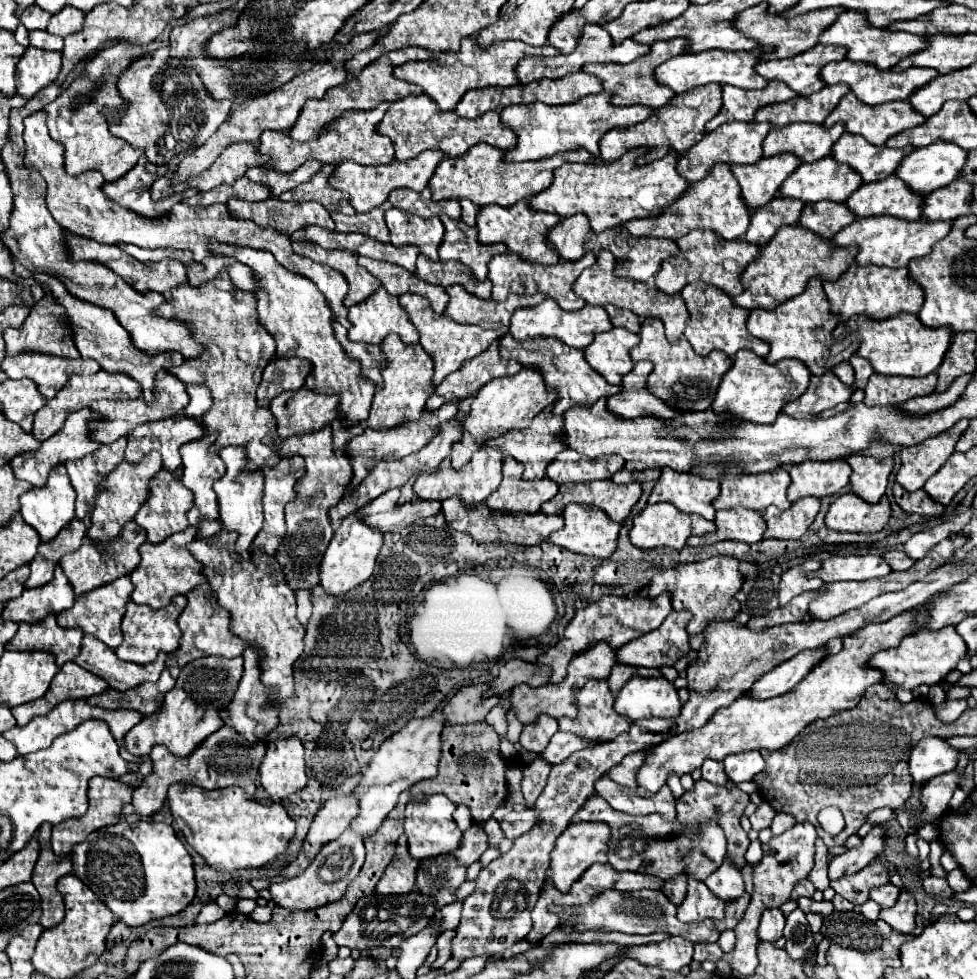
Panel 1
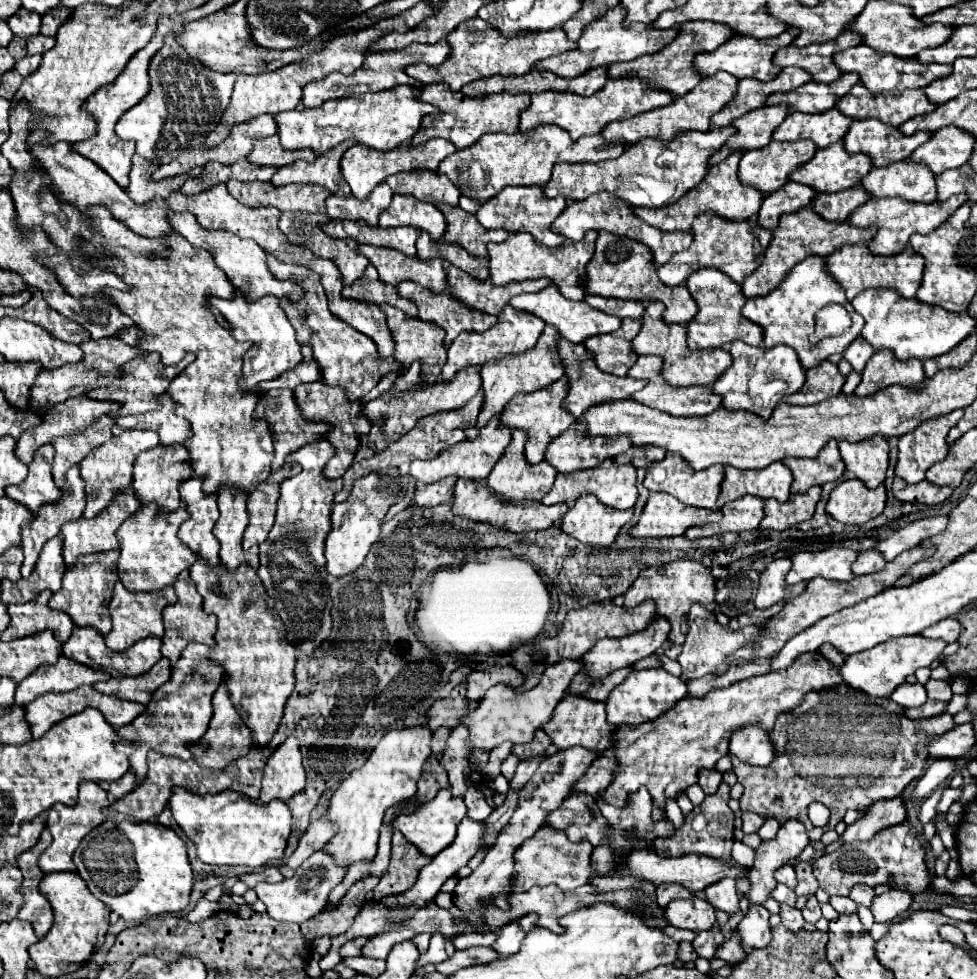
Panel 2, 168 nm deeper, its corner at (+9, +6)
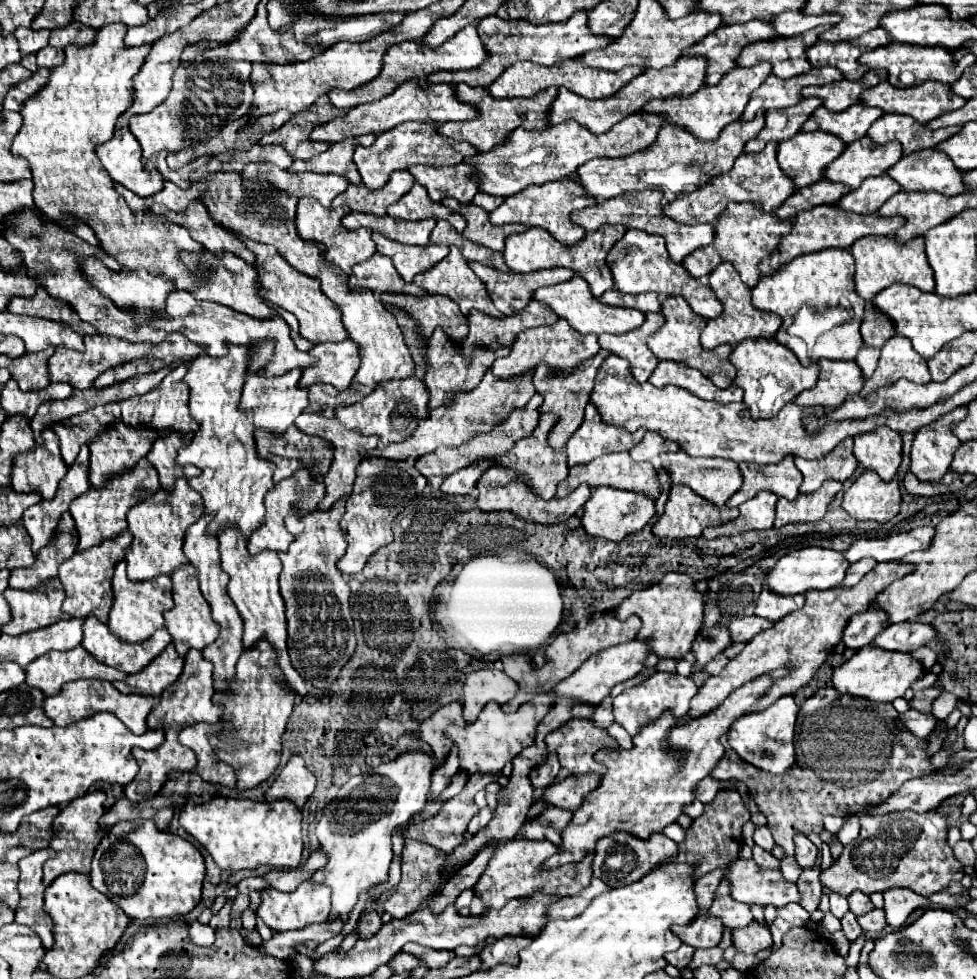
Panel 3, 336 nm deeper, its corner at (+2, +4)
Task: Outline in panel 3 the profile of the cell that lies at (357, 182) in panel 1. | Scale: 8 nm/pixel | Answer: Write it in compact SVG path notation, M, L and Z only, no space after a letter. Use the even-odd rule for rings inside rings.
M403 123L399 127L393 127L391 131L385 131L377 137L377 141L371 147L359 145L355 149L353 161L363 177L363 183L367 189L379 189L389 181L389 175L393 171L409 169L411 165L431 165L431 167L445 167L445 165L457 165L465 157L475 155L477 149L469 143L459 143L447 137L437 135L437 125L433 123Z

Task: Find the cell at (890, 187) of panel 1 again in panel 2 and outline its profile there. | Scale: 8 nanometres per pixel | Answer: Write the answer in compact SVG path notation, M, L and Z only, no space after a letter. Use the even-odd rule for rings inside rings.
M904 159L886 167L874 167L862 185L872 197L902 197L916 203L936 201L936 177L922 161Z

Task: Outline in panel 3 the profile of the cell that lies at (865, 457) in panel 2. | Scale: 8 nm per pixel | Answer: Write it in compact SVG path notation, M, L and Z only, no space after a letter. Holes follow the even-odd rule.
M879 427L871 433L855 435L853 453L857 461L875 471L883 481L891 481L901 465L901 435L889 427Z

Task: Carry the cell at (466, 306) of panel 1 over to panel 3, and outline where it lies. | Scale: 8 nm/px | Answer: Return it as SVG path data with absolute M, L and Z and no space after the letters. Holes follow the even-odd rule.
M473 261L469 263L469 267L483 281L493 305L503 315L513 315L521 311L531 301L531 295L539 287L553 287L557 283L569 281L575 275L571 269L547 269L547 271L535 271L531 275L501 273Z

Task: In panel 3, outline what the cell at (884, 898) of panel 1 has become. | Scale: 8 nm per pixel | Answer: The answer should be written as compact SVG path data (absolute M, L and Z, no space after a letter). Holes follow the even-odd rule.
M853 891L849 895L849 909L855 913L855 915L863 915L867 911L873 909L873 903L869 899L869 895L863 895L861 891Z

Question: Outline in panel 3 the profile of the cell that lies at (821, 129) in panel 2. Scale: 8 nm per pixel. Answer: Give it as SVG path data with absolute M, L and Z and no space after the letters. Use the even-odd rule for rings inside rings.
M861 103L851 105L847 111L831 113L825 107L815 109L815 115L803 123L801 131L825 131L831 135L837 135L845 143L853 143L861 137L865 137L867 129L875 119L879 119L883 113L877 111L877 107L867 107Z

